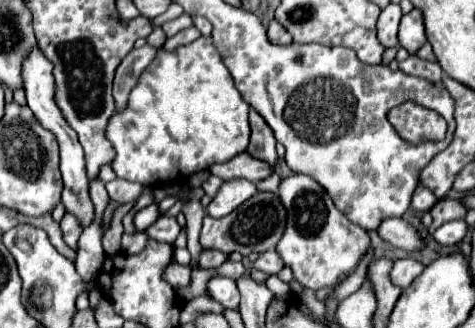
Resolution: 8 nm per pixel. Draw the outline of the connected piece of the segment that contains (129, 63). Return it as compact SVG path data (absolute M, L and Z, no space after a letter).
M145 44L141 48L133 48L123 58L123 62L117 66L115 82L113 82L113 98L115 98L117 110L125 108L129 92L133 90L133 86L139 80L141 72L151 64L155 54L157 54L157 50L153 46L149 46L149 44Z

